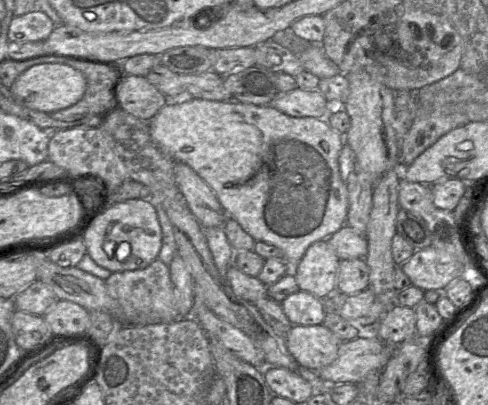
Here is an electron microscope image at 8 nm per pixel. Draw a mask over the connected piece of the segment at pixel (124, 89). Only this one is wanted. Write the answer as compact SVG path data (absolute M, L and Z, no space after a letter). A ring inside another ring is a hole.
M123 72L116 89L116 103L133 116L151 121L166 105L167 97L145 76Z

